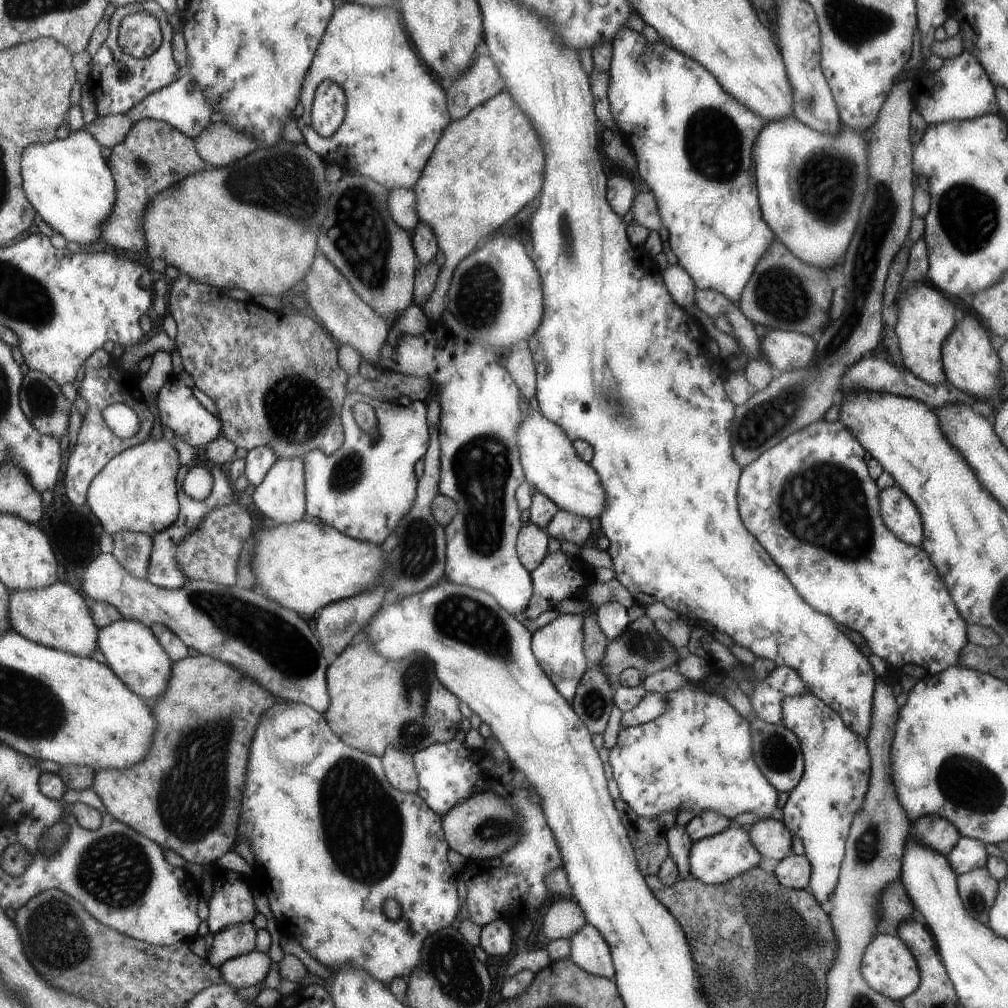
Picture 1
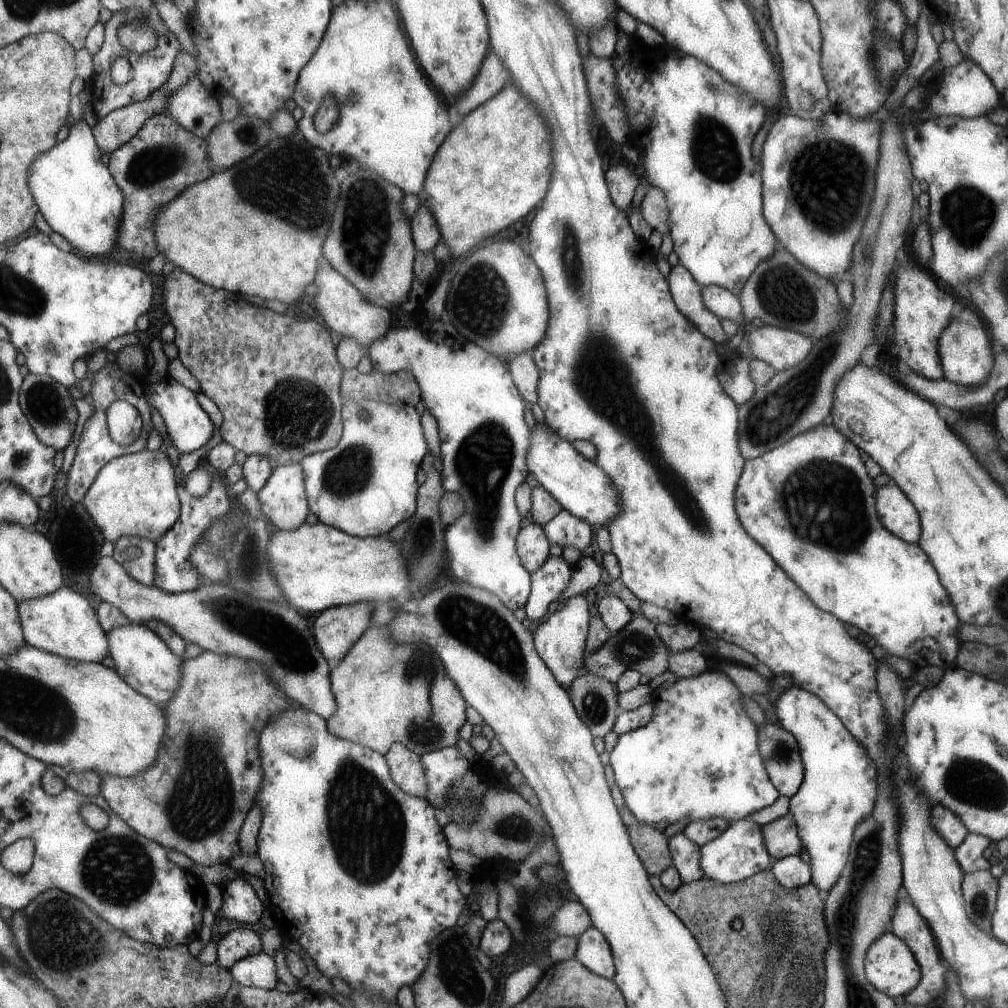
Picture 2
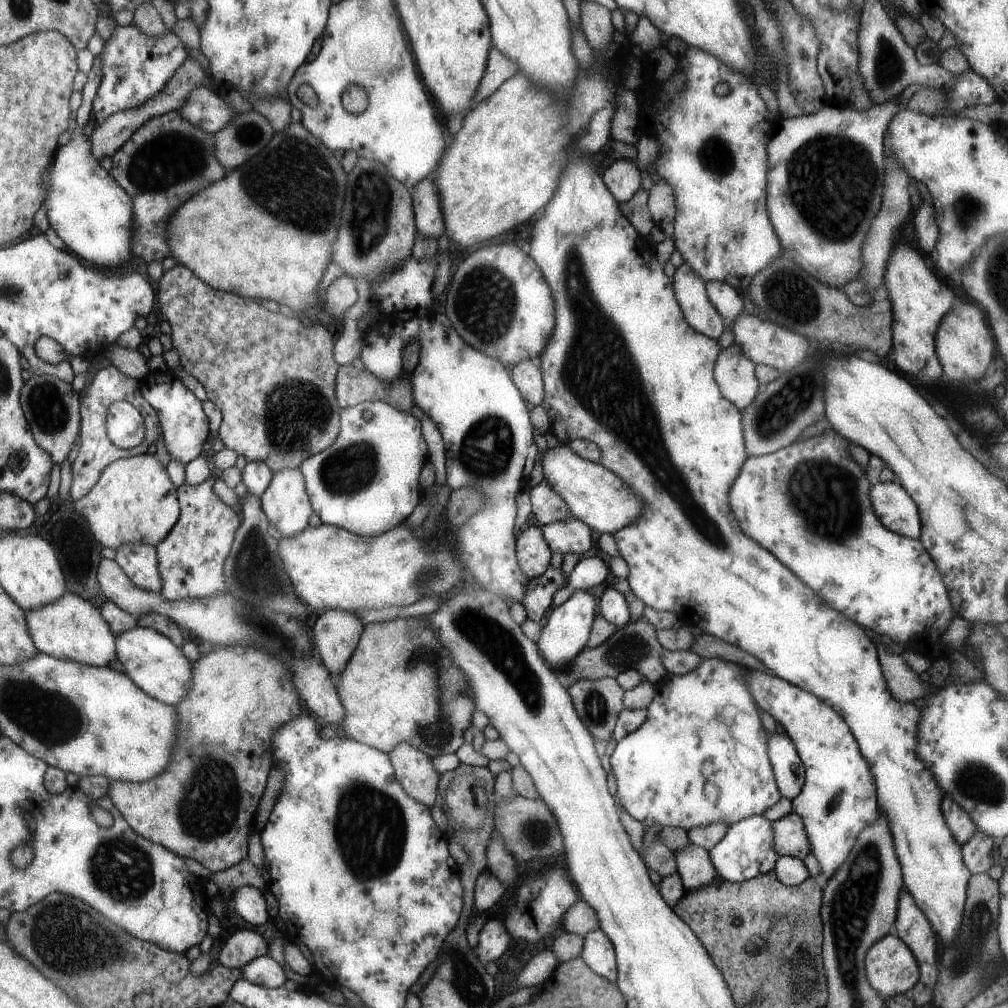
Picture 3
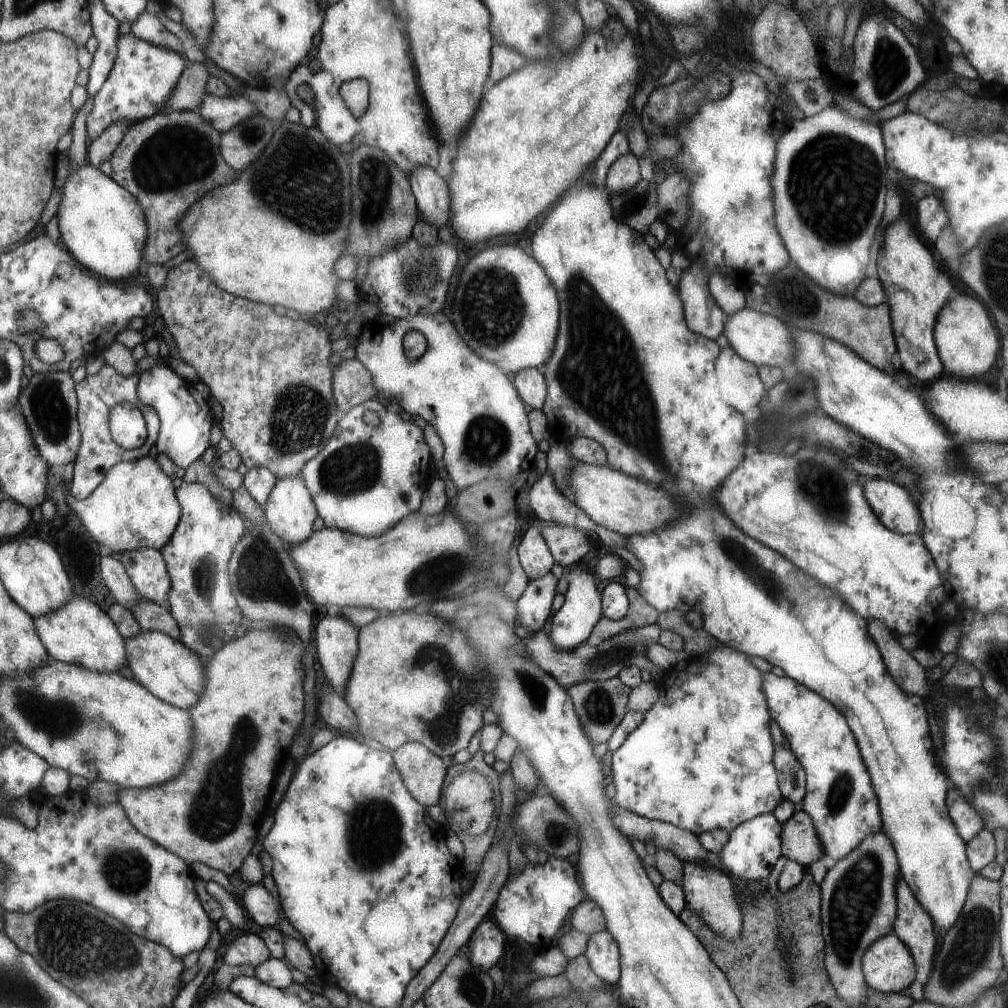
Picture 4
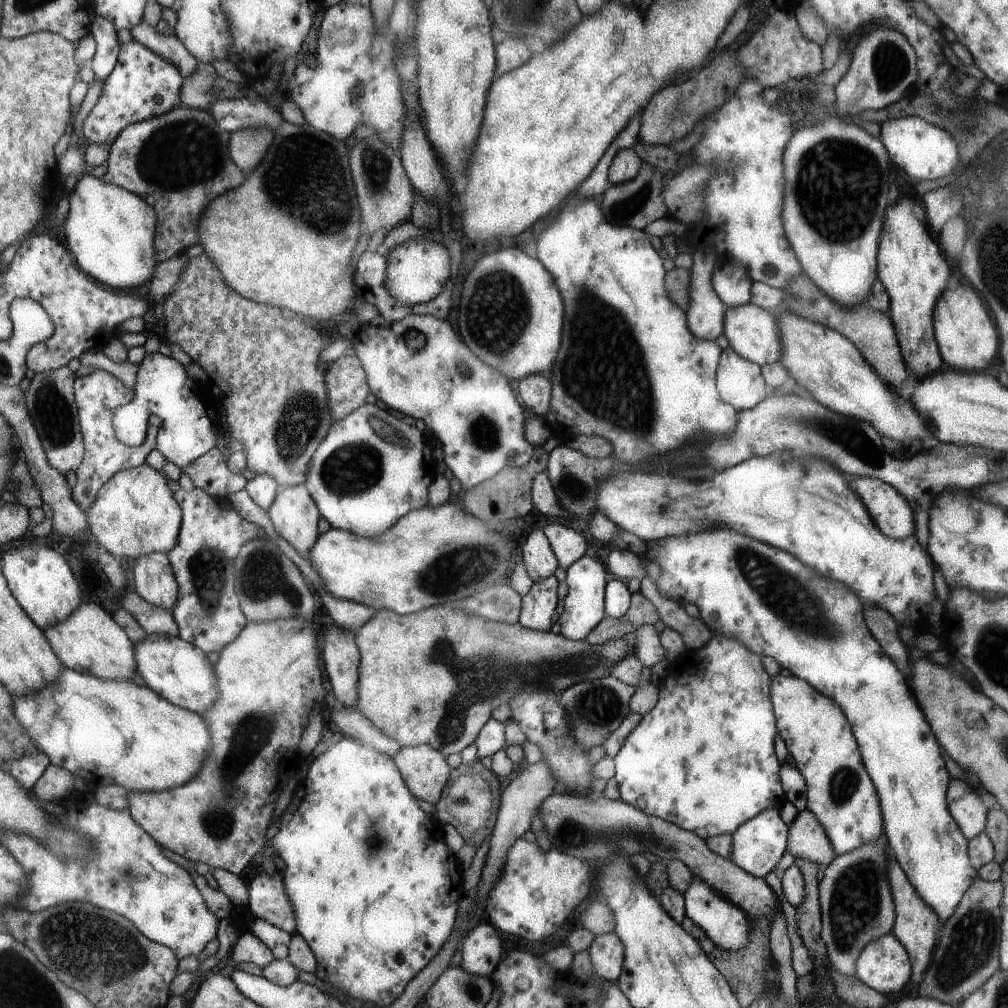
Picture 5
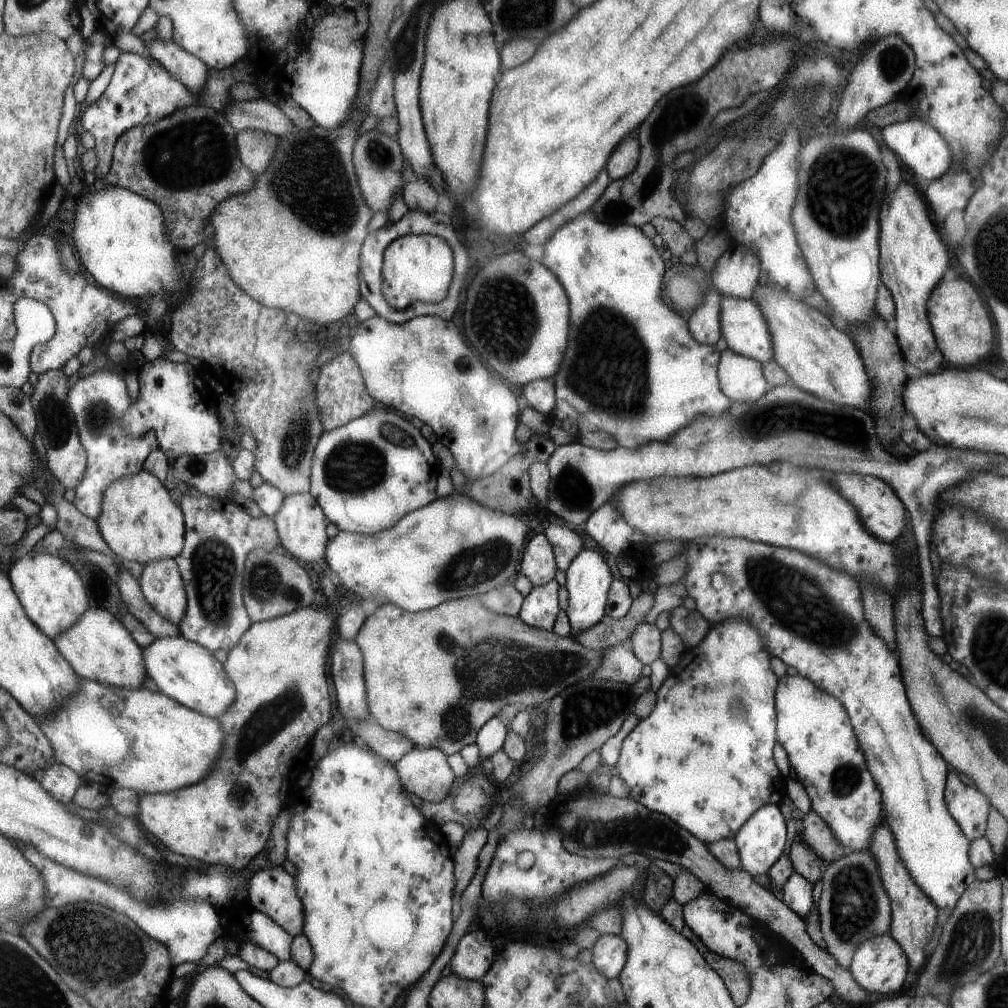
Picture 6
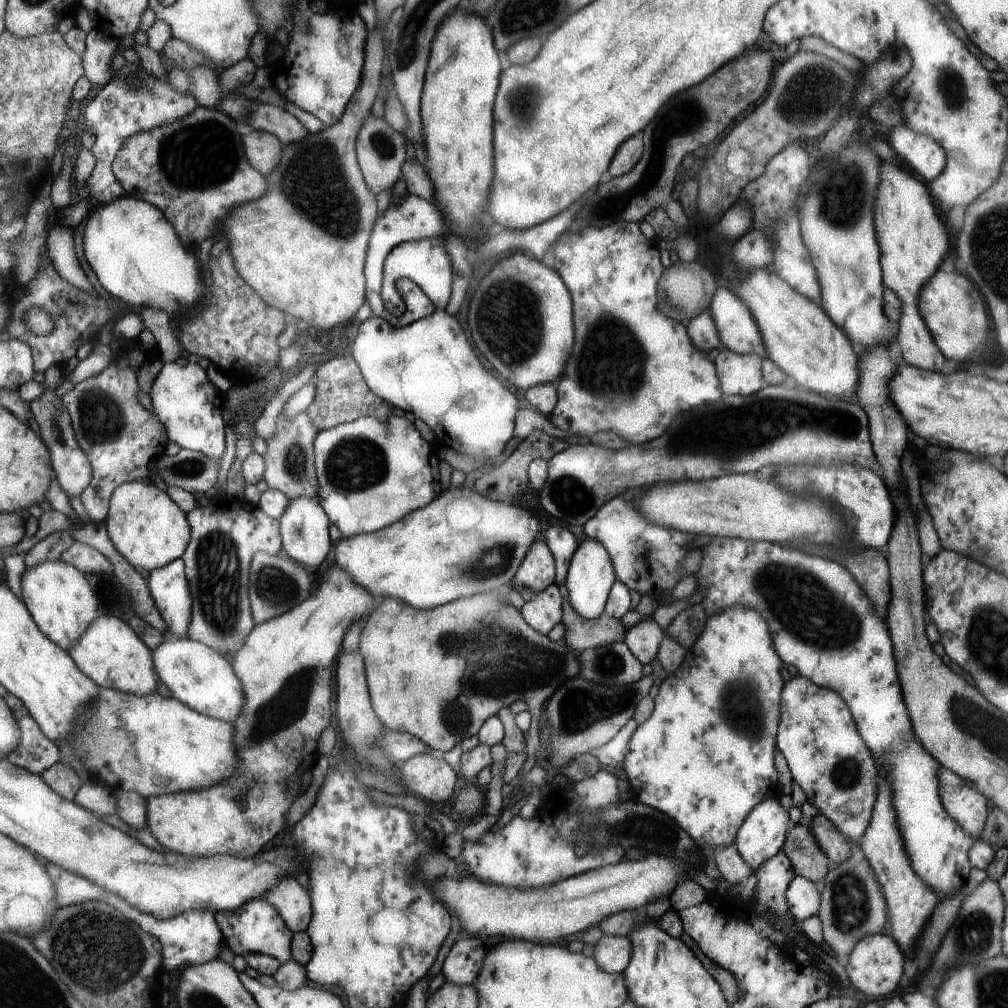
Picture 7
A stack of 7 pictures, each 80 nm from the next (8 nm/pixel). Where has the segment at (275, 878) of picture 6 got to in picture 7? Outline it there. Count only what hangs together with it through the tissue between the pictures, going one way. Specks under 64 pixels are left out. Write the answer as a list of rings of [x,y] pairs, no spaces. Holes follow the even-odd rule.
[[[293,876],[286,878],[261,899],[273,905],[285,919],[286,925],[297,934],[310,927],[314,906],[305,884],[297,882]]]

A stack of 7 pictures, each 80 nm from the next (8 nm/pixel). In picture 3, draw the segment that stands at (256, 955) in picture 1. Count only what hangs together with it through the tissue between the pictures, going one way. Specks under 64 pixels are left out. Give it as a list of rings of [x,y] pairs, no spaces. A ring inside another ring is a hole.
[[[269,954],[253,959],[241,970],[247,980],[270,989],[282,987],[287,982],[287,974],[283,973],[283,966]]]

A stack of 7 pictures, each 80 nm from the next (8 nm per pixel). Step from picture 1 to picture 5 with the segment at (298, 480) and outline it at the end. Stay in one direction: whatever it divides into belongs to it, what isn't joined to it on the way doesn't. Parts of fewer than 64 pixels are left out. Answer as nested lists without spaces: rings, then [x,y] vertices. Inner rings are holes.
[[[307,486],[283,487],[268,512],[278,535],[302,558],[309,558],[321,536],[319,522],[322,516]]]

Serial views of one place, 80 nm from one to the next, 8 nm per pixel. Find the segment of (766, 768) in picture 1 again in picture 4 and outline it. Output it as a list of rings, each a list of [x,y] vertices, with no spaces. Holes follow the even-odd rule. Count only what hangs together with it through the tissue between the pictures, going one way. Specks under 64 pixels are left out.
[[[781,744],[779,748],[774,746],[773,764],[777,770],[778,788],[782,799],[789,800],[795,806],[795,811],[799,811],[805,783],[801,764],[786,744]]]

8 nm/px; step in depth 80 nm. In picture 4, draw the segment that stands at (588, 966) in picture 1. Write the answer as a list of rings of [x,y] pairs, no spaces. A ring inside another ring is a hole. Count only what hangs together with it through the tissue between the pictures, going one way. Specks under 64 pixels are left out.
[[[602,931],[587,935],[583,955],[595,976],[615,987],[621,975],[621,954],[610,933]]]

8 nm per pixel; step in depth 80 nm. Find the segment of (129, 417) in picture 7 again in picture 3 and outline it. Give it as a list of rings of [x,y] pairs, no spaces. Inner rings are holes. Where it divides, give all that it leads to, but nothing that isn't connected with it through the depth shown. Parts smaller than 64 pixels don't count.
[[[113,363],[95,372],[93,380],[88,385],[88,391],[81,399],[82,429],[80,434],[82,444],[71,468],[71,496],[74,499],[79,500],[87,496],[97,486],[97,483],[102,478],[103,471],[110,464],[113,464],[116,460],[128,459],[129,457],[145,454],[149,450],[149,446],[154,444],[157,438],[159,438],[160,416],[157,410],[155,410],[155,407],[150,402],[147,402],[143,394],[142,385],[143,381],[123,374],[117,368],[117,365]],[[118,400],[130,402],[143,416],[145,422],[145,438],[137,448],[119,449],[114,441],[107,436],[107,412],[109,412],[109,406]]]

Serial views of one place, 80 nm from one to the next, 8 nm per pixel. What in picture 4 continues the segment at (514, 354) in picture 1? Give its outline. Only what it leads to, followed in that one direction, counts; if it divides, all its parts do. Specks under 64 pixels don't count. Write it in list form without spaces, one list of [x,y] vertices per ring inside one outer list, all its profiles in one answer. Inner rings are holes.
[[[523,368],[513,376],[513,380],[525,403],[532,409],[542,410],[546,394],[542,368]]]

